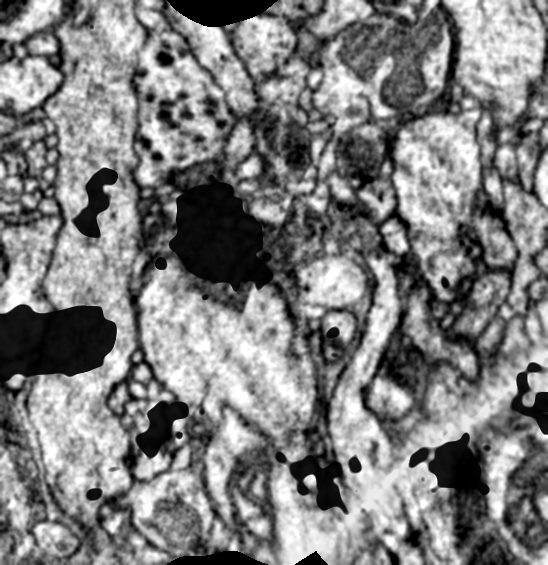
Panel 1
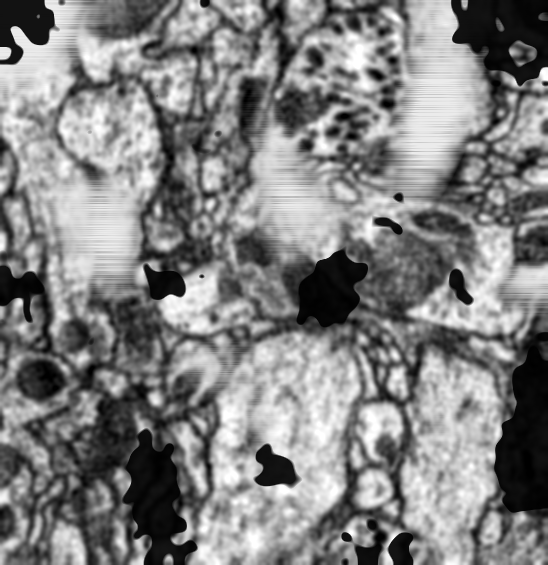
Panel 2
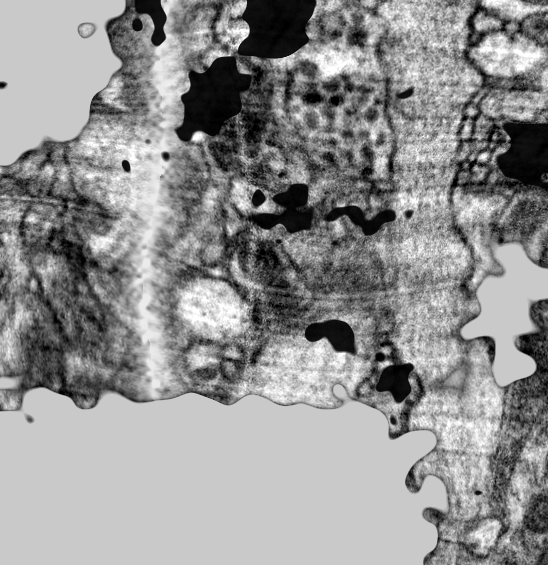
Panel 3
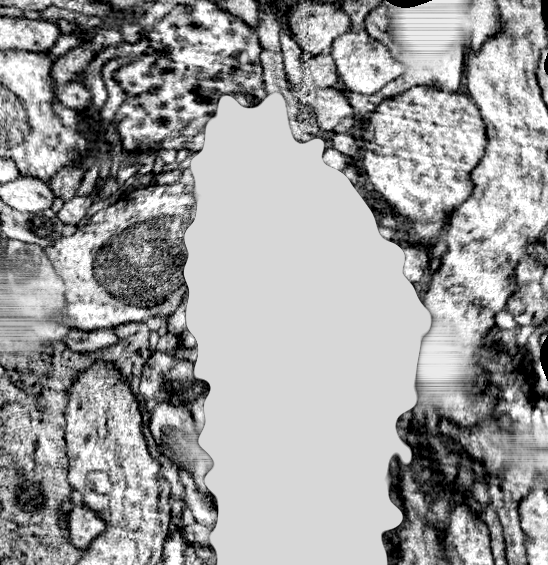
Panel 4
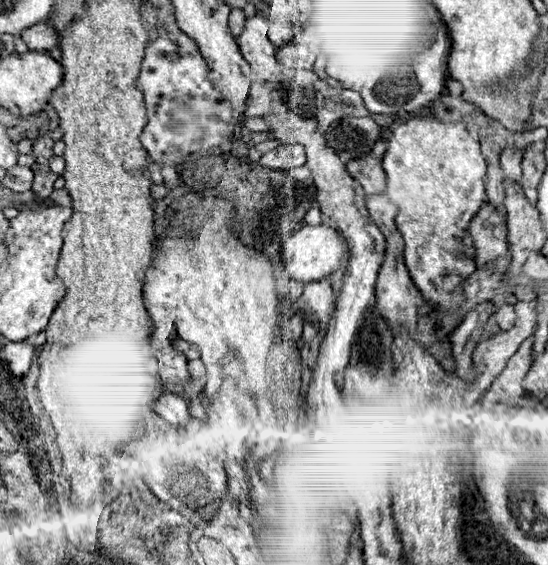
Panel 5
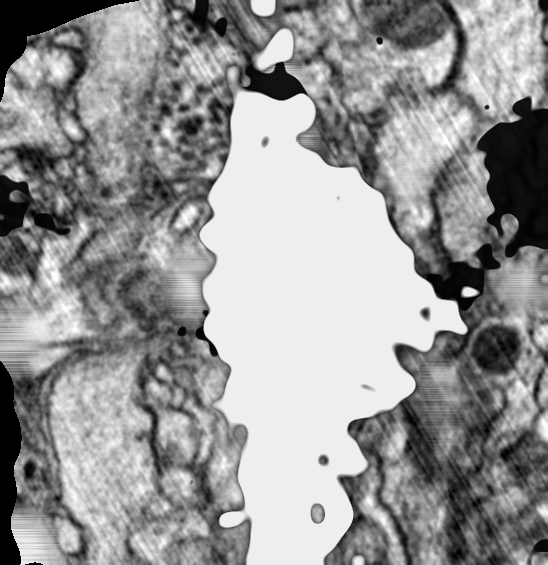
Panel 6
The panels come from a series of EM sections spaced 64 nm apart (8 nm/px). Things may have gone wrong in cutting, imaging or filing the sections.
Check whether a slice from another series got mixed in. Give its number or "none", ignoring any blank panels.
none

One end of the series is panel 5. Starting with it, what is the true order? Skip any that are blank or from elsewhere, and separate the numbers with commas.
5, 1, 3, 6, 2, 4

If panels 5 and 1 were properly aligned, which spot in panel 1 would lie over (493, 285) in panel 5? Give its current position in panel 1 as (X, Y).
(506, 283)

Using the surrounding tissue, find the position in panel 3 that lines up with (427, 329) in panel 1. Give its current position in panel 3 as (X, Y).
(118, 325)

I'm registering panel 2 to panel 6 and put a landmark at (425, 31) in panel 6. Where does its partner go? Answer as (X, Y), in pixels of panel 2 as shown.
(109, 26)

